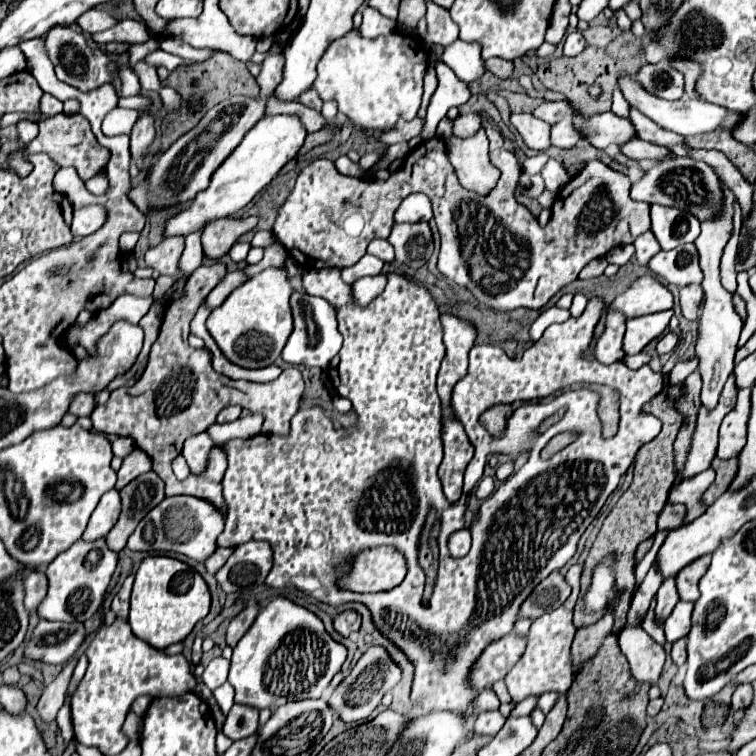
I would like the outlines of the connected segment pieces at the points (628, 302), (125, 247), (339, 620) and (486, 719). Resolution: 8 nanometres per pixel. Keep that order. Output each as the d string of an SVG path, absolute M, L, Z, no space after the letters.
M638 278L624 294L616 296L610 306L614 310L622 310L626 318L634 316L646 316L652 312L662 312L670 310L674 304L672 294L664 284L660 284L654 278Z
M124 232L124 234L120 236L120 250L122 250L124 254L130 254L130 252L134 250L136 242L138 242L138 232Z
M346 610L334 618L334 628L346 638L350 634L356 634L360 630L360 626L362 626L362 616L356 610Z
M498 710L482 712L474 724L474 734L476 736L496 736L500 732L500 728L504 726L504 722L506 722L506 718Z

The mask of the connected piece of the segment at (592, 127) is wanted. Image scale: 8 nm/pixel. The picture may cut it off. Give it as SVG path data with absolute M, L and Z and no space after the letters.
M570 102L574 108L574 126L590 138L590 142L596 146L596 148L602 148L606 150L608 146L616 144L616 146L624 146L626 142L630 142L630 138L636 136L636 128L632 124L630 118L616 118L616 114L610 110L610 112L604 112L604 114L598 114L594 118L582 118L580 111L576 108L573 102Z

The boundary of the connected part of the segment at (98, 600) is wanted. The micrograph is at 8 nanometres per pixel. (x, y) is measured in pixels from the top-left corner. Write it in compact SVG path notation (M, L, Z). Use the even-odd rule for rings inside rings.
M80 538L78 542L74 542L74 546L58 554L58 558L54 558L54 562L50 562L50 566L46 568L50 588L48 588L48 596L38 608L38 616L46 620L60 620L60 622L90 620L102 606L104 594L110 586L116 566L118 566L118 552L106 546L106 538L98 538L98 542L86 542ZM92 550L100 552L96 560L90 558Z

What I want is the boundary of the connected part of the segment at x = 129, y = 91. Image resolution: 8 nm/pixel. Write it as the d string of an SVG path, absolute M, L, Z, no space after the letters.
M130 68L120 70L120 78L122 78L122 90L118 92L118 96L134 96L140 92L138 76Z

